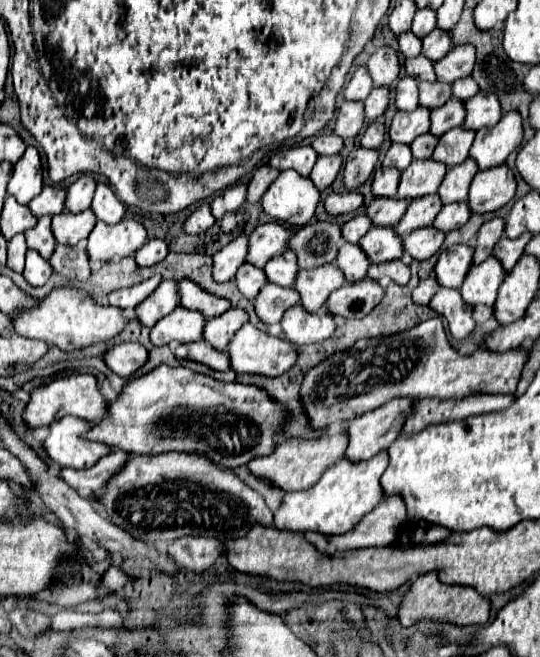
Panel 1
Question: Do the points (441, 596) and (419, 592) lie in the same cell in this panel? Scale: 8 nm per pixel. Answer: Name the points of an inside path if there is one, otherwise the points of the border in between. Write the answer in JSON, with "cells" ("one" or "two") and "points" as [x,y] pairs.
{"cells":"one","points":[[430,594]]}

